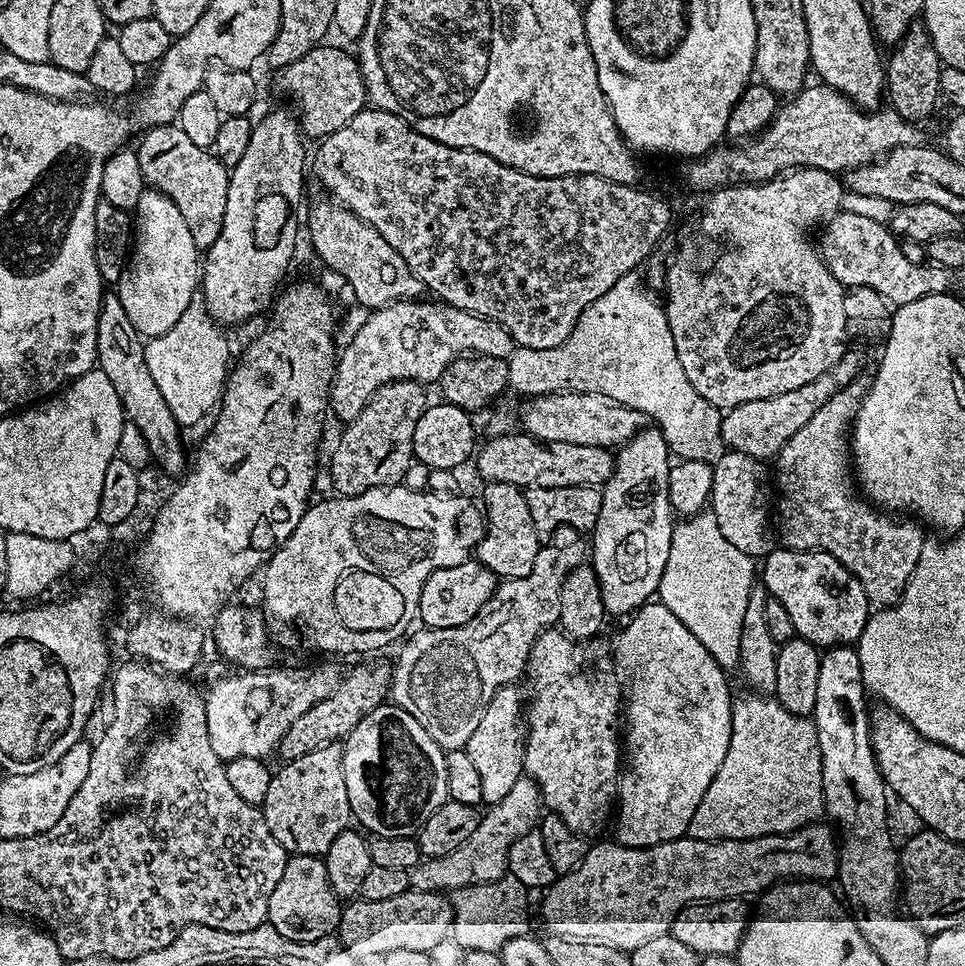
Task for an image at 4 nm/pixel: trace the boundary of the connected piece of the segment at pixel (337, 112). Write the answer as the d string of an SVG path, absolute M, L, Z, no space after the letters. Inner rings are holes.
M318 45L300 60L277 69L274 74L277 90L286 96L292 96L298 104L301 131L310 140L324 139L348 125L354 114L362 112L368 102L364 76L357 57L328 45Z

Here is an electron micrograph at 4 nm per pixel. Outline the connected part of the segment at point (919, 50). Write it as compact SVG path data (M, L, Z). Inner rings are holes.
M913 23L906 34L891 49L892 57L886 60L886 100L891 111L903 120L921 122L936 108L940 95L940 70L942 61L934 42L923 23Z

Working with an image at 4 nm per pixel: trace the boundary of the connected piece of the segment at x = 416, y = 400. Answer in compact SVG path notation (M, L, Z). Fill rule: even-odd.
M395 380L384 384L366 403L358 418L343 425L344 433L332 452L328 472L341 497L357 496L366 490L399 484L410 470L414 457L414 426L429 406L425 385L419 380Z

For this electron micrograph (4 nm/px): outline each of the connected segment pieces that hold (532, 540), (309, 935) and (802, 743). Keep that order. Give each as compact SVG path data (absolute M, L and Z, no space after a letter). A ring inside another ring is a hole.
M489 481L484 486L482 506L485 531L476 551L476 558L498 578L524 578L534 568L534 561L542 547L542 538L534 526L527 495L512 483Z
M289 855L286 870L282 870L282 878L278 878L274 894L270 894L267 923L272 924L283 938L296 943L310 943L332 936L339 929L341 911L341 897L330 886L323 859Z
M744 690L732 702L730 750L714 774L714 782L702 794L687 835L694 840L752 840L755 836L775 836L807 828L825 815L822 790L822 754L818 750L816 725L806 716L795 716L771 695Z

